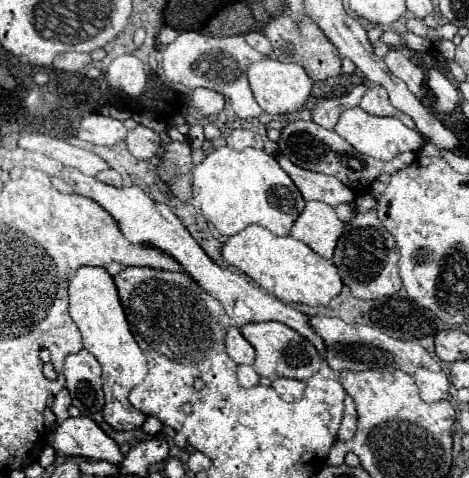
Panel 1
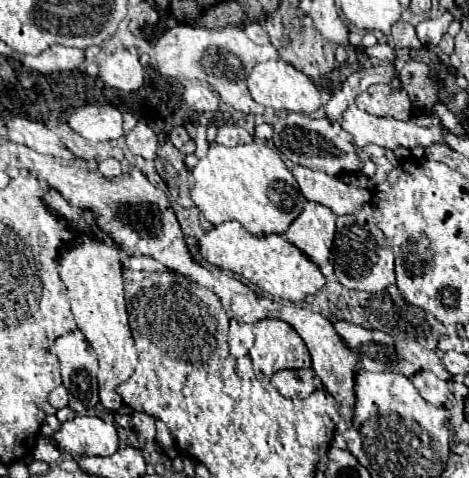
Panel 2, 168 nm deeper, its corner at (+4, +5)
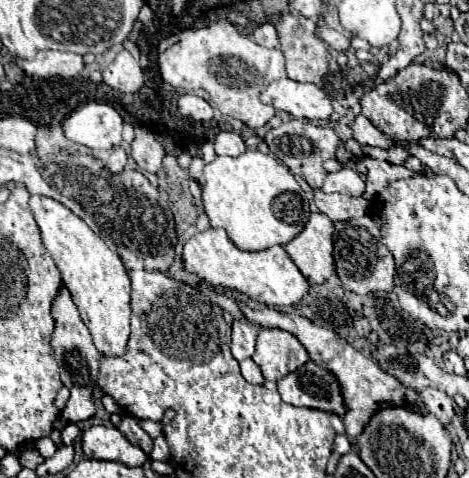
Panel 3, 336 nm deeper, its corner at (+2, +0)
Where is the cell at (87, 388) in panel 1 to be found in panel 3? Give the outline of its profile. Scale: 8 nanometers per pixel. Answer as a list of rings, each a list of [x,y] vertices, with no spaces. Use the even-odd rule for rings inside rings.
[[[61,286],[61,290],[57,292],[57,296],[53,300],[51,316],[55,320],[55,330],[51,334],[51,346],[55,350],[55,360],[61,368],[61,382],[71,390],[71,396],[69,396],[65,408],[61,410],[61,420],[65,424],[77,424],[81,420],[89,420],[95,416],[95,404],[93,404],[91,392],[93,392],[97,376],[99,376],[99,352],[65,286]]]

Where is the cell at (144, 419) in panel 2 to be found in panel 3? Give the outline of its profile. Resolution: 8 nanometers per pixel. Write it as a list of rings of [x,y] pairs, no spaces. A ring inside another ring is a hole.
[[[159,436],[159,438],[155,438],[153,440],[153,450],[151,450],[151,454],[149,454],[149,458],[151,460],[161,460],[161,462],[169,462],[169,448],[167,448],[167,442],[165,442],[165,438],[163,436]]]

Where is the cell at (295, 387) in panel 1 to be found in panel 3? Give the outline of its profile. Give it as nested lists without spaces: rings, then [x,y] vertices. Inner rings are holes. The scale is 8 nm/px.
[[[311,360],[281,378],[277,386],[281,400],[291,406],[315,408],[323,412],[333,412],[337,416],[343,416],[347,412],[339,380]]]

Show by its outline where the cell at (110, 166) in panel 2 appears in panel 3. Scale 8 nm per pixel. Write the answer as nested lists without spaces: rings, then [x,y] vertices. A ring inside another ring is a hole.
[[[117,148],[117,150],[107,158],[107,168],[109,168],[111,172],[121,172],[123,166],[125,166],[125,162],[127,162],[125,150],[123,150],[123,148]]]

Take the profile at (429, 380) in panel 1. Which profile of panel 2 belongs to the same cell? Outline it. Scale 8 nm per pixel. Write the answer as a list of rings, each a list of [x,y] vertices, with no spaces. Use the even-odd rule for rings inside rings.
[[[419,371],[417,375],[413,375],[411,381],[415,389],[419,391],[419,395],[435,407],[441,407],[447,401],[447,395],[451,391],[451,381],[439,379],[437,375],[427,373],[427,371]]]

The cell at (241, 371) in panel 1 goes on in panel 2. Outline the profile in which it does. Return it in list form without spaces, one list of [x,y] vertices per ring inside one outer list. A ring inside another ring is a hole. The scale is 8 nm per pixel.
[[[249,357],[237,359],[237,375],[241,379],[253,379],[253,369],[251,369],[251,359]]]

